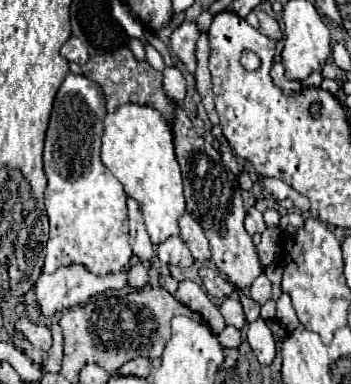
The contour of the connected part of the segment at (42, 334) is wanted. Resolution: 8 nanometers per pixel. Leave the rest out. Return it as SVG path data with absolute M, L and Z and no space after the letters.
M18 318L16 320L16 330L20 330L30 340L32 346L42 348L42 350L50 350L52 336L50 336L48 326L38 324L38 322L32 322L30 318Z

